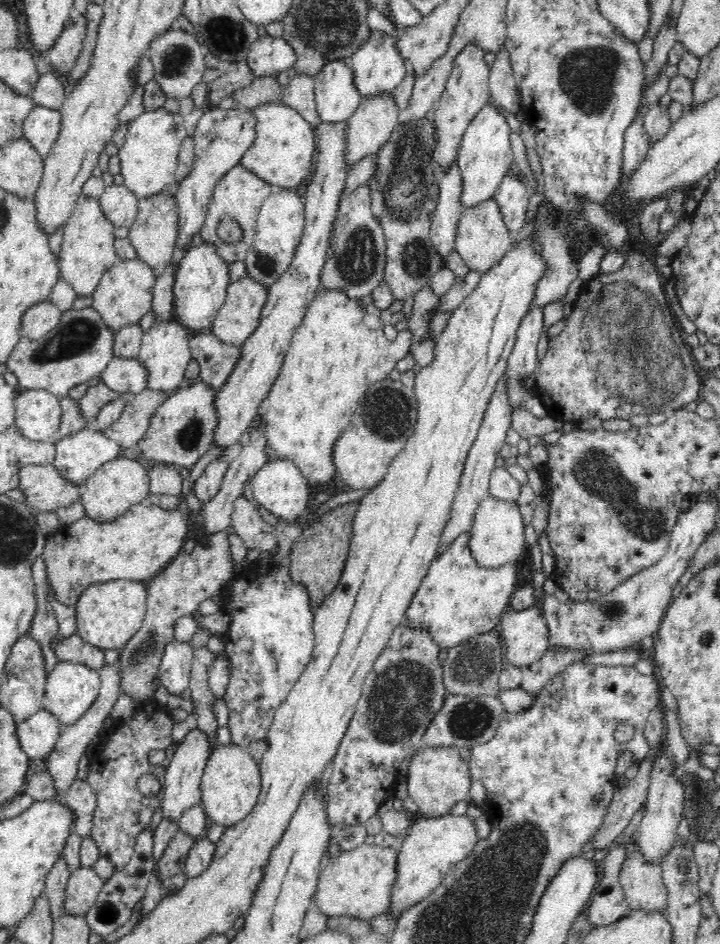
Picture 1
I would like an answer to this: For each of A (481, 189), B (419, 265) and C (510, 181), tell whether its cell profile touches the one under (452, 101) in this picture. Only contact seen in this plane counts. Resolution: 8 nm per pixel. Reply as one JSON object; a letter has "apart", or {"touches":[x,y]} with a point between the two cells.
{"A":{"touches":[465,129]},"B":{"touches":[435,141]},"C":"apart"}

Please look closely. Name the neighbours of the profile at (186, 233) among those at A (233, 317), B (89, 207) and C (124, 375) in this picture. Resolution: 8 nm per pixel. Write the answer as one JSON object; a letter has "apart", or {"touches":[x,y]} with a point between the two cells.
{"A":"apart","B":"apart","C":"apart"}

